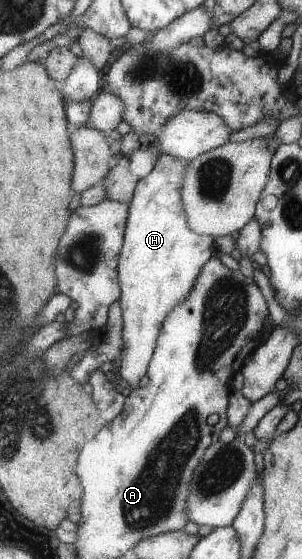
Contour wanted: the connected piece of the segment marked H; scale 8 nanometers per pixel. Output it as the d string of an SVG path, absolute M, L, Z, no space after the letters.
M159 154L155 166L136 182L132 197L128 203L127 226L124 228L123 246L120 248L116 275L120 285L120 298L117 300L122 314L122 353L120 367L115 371L121 381L134 385L147 374L145 368L150 363L156 346L156 336L160 332L163 320L173 307L180 306L191 292L200 268L213 256L213 237L200 235L188 227L184 211L183 198L180 196L184 174L188 162L173 158L168 154Z

